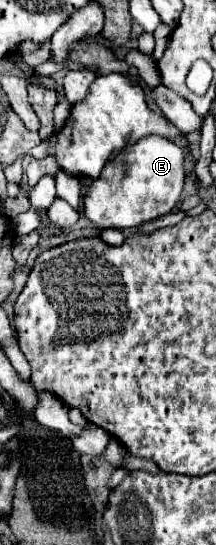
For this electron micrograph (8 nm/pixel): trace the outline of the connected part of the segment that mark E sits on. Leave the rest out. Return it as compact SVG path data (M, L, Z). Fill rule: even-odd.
M148 135L124 147L104 165L98 179L88 187L84 195L84 215L102 229L130 229L170 213L184 187L186 155L186 149L160 135Z

